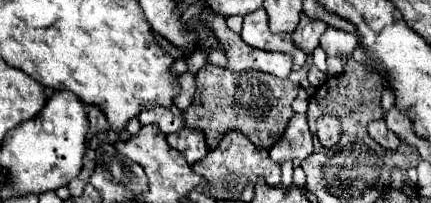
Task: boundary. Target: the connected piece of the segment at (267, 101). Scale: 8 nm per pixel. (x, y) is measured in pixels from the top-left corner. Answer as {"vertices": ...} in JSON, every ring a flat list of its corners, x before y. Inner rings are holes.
{"vertices":[[204,65,196,73,196,93,192,105,182,111,186,127,200,129,206,135,208,147,216,147,228,129,240,129,258,147,272,145,278,135,282,135,288,117,292,117,292,101,298,95,298,85,288,79,278,79,274,75,258,71,232,73,222,67],[256,133,260,139,256,139],[268,133,270,139,264,139]]}

